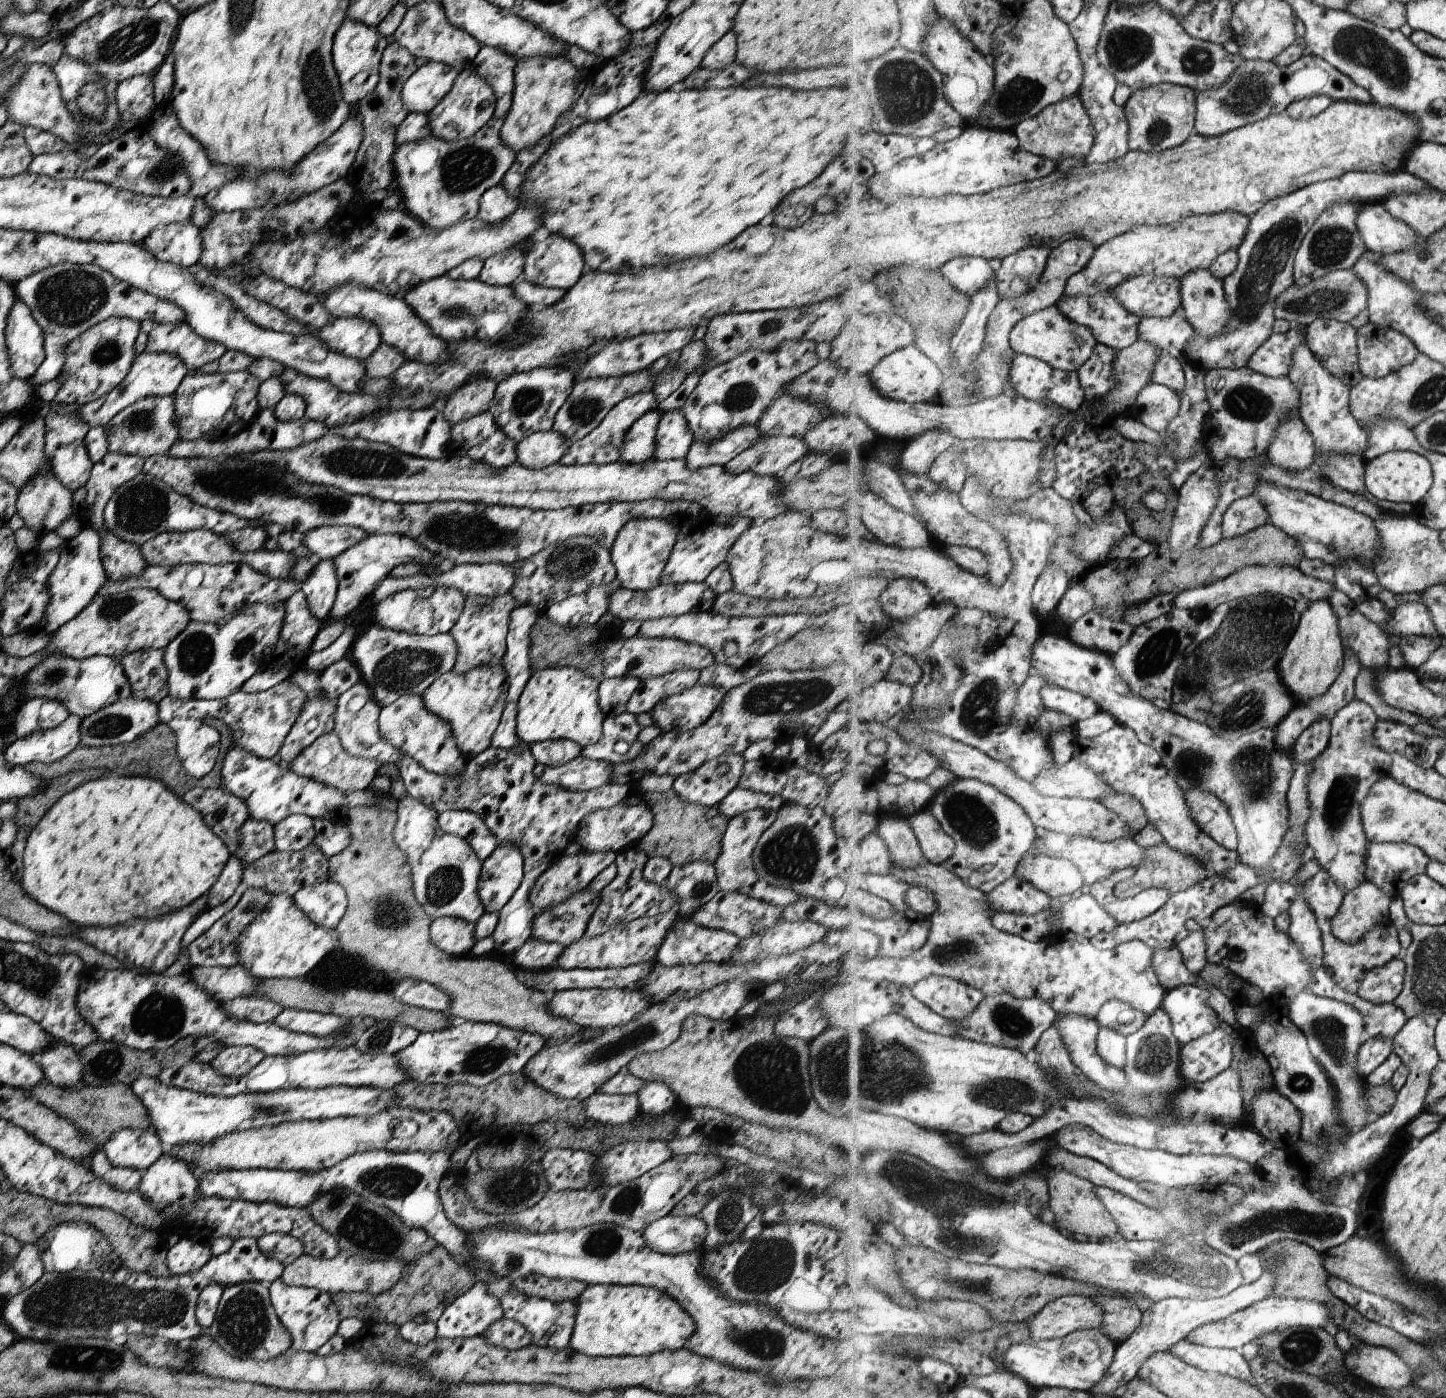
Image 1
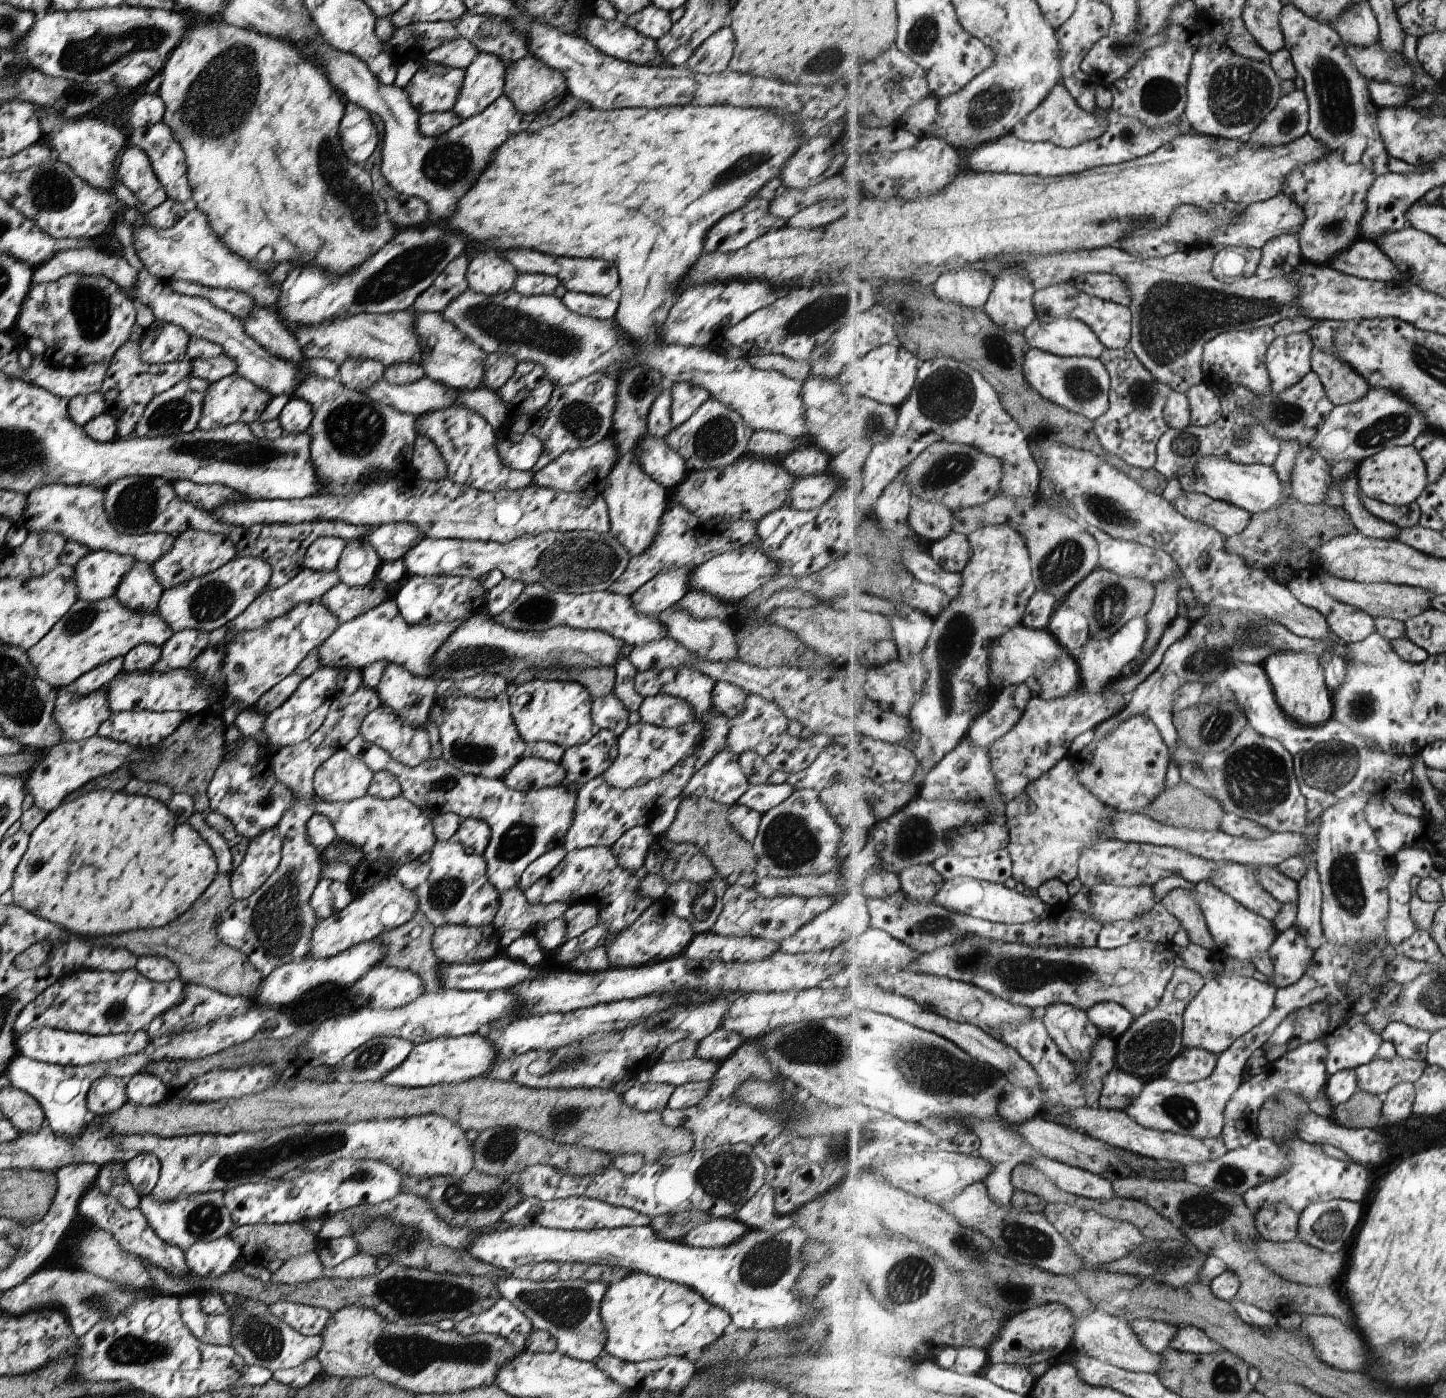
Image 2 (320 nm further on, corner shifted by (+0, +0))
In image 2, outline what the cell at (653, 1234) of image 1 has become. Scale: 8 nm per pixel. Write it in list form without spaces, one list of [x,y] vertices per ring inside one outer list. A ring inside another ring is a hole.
[[[711,1218],[709,1222],[691,1229],[681,1243],[701,1248],[726,1247],[740,1239],[747,1230],[747,1227],[735,1218]]]

